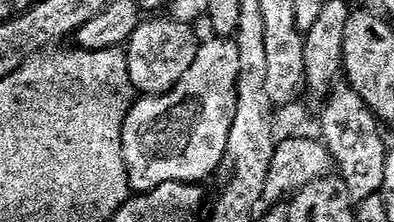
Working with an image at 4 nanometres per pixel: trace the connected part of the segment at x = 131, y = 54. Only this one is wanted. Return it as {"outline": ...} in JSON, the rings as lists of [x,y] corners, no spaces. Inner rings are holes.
{"outline":[[[148,17],[141,20],[124,45],[127,72],[137,92],[159,95],[169,91],[178,78],[182,77],[197,56],[200,44],[192,28],[189,22],[180,22],[171,17]]]}

